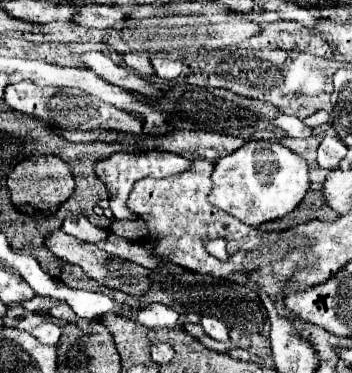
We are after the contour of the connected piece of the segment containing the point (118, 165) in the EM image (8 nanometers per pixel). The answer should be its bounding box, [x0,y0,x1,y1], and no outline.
[96,152,192,220]

